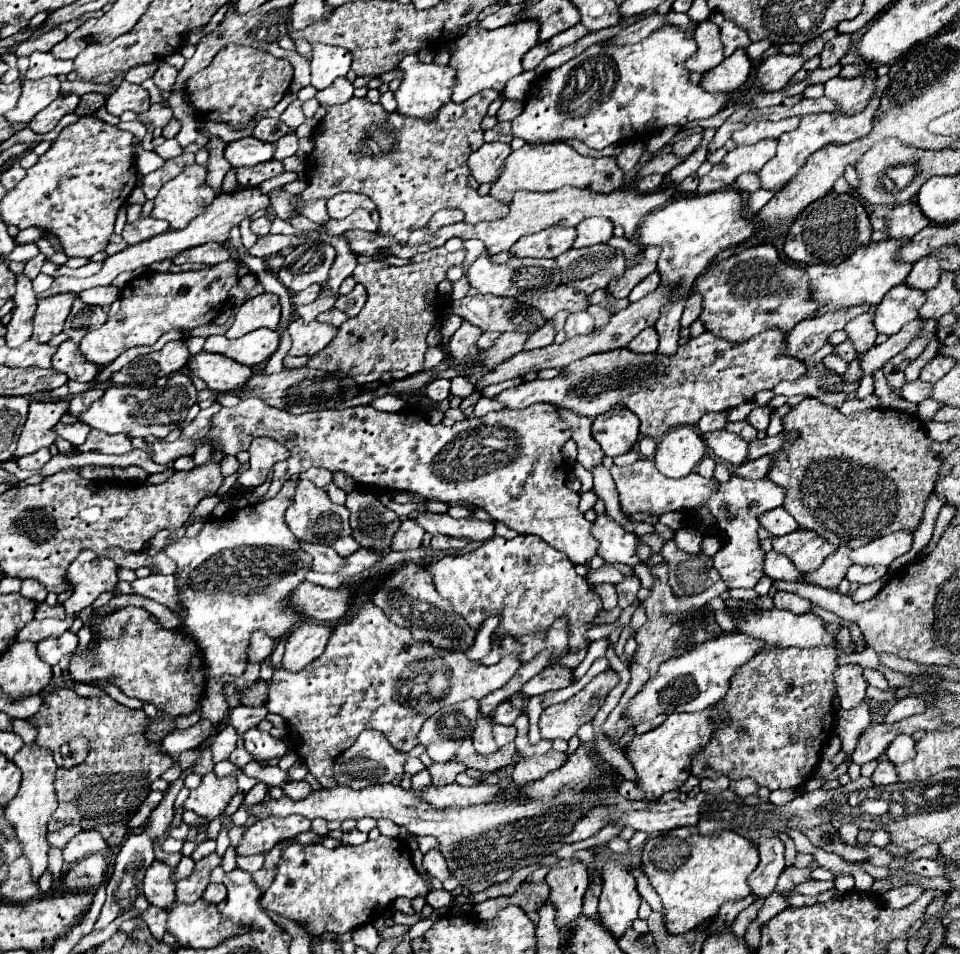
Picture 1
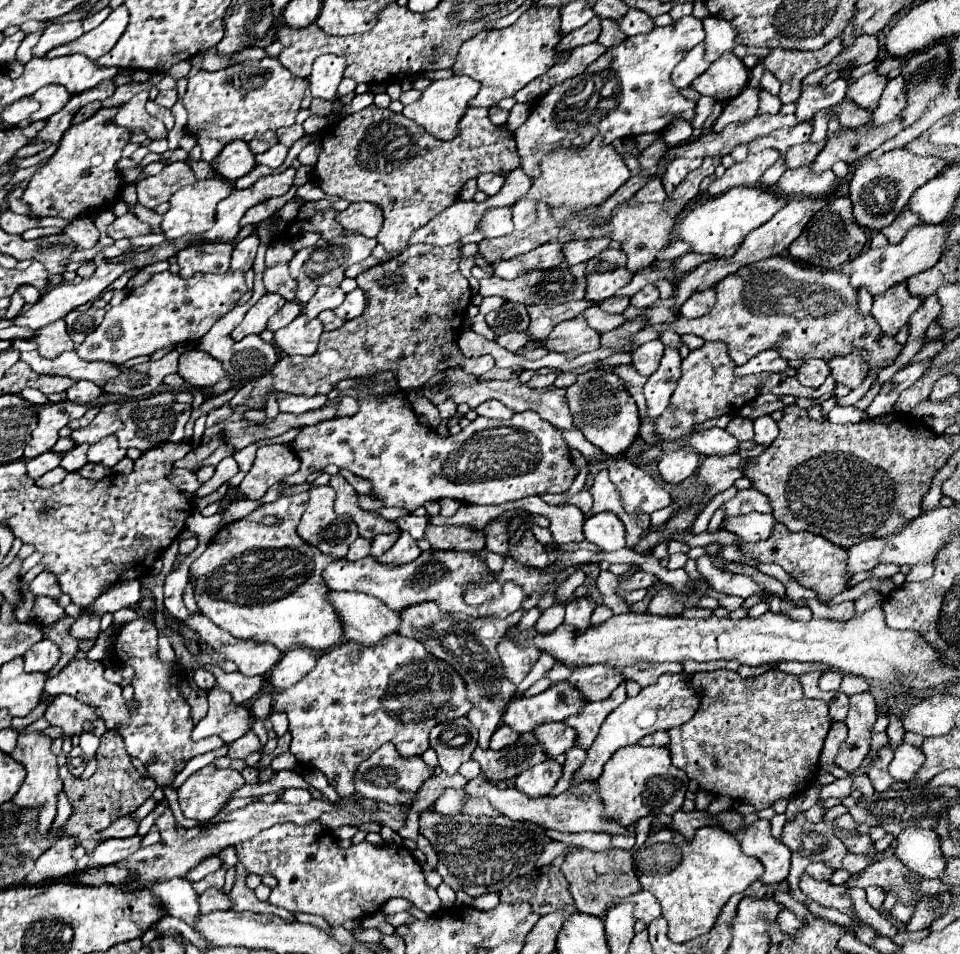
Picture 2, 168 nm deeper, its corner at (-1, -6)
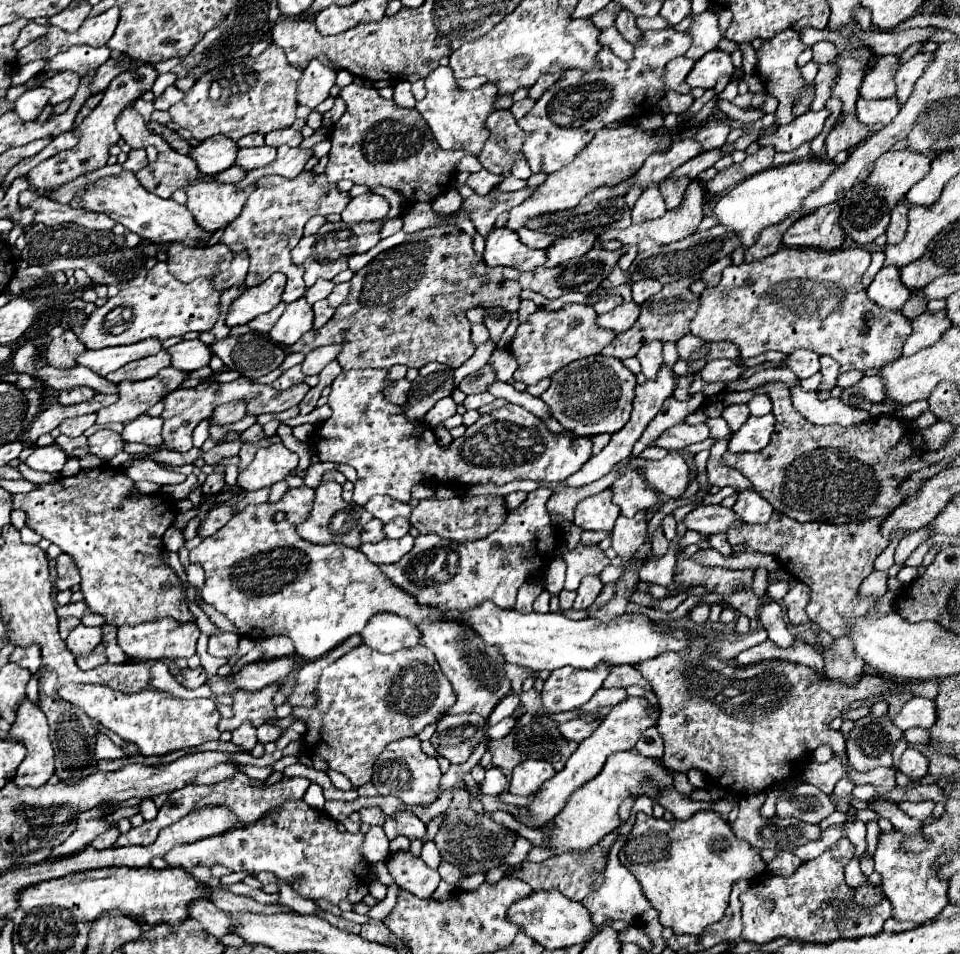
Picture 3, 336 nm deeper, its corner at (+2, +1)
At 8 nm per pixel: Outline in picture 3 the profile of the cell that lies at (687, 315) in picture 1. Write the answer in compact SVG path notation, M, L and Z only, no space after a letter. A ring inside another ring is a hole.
M731 257L719 259L719 261L715 261L713 265L709 265L709 267L701 273L701 279L703 279L709 287L715 287L715 285L721 281L721 271L723 271L725 267L729 267L729 265L731 265Z

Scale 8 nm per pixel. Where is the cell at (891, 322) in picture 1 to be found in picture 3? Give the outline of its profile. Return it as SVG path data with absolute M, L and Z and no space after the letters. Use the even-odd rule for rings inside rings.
M881 267L875 275L875 281L867 287L869 299L873 299L883 309L901 309L903 303L909 299L911 291L901 283L897 267Z

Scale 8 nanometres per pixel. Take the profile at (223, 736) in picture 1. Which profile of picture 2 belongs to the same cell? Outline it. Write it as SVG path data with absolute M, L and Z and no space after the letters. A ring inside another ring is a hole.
M250 730L244 736L240 736L238 740L234 740L232 744L228 744L228 756L230 758L246 758L248 754L256 752L260 748L260 740L258 736Z

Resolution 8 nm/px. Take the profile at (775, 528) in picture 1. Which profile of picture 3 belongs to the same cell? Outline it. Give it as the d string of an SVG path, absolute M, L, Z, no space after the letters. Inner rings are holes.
M707 505L707 507L695 507L685 519L685 527L689 531L699 531L703 535L713 533L727 533L731 527L739 527L743 521L737 517L733 509L727 509L723 505Z

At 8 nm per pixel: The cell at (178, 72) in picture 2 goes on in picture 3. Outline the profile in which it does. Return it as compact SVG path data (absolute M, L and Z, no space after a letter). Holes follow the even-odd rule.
M171 72L159 74L152 87L152 92L154 96L155 97L160 96L167 87L174 84L176 78L177 78L176 75Z

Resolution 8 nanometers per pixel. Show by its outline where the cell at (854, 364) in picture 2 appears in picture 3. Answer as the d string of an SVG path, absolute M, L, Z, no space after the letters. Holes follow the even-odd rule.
M823 355L821 357L821 375L823 375L823 383L819 383L819 389L817 391L831 391L837 383L837 377L839 377L839 365L833 357L829 355Z

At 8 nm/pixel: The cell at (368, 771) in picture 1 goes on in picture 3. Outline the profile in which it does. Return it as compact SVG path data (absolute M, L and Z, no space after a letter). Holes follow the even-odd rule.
M417 737L393 741L385 747L381 757L375 761L373 767L373 785L377 787L379 795L393 795L401 799L405 805L431 805L441 795L441 769L435 757L429 757L421 751L421 741Z

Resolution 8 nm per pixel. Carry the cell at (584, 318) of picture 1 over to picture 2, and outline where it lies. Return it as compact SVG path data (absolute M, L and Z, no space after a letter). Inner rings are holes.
M572 318L560 322L552 334L544 340L544 346L552 352L568 352L576 350L578 354L600 348L600 334L592 330L582 318Z

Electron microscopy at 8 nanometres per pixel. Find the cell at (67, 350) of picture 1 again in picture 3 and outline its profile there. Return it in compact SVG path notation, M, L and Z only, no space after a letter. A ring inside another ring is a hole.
M69 389L69 391L61 391L59 393L59 403L61 405L73 405L73 403L81 403L81 401L89 401L93 399L95 391L93 389Z

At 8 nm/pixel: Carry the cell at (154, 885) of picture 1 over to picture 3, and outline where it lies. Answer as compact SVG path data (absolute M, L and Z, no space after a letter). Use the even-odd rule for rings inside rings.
M199 899L189 907L191 919L199 921L203 925L203 929L213 935L213 937L223 937L233 933L233 919L229 913L217 909L211 901L207 899Z

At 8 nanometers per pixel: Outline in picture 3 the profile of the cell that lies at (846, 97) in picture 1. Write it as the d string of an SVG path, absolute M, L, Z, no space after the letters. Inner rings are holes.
M897 55L879 57L877 63L867 71L867 75L861 83L861 97L863 99L893 97L893 93L895 93L893 77L895 77L899 67L901 67L901 61L899 61Z

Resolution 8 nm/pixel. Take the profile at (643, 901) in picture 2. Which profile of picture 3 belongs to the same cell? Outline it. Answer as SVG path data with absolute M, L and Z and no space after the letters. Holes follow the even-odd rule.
M619 839L619 841L611 847L603 885L581 901L583 907L589 911L593 925L601 925L601 923L605 923L607 919L619 919L619 921L627 921L627 923L635 925L635 923L649 923L651 919L657 917L657 911L649 905L649 901L645 899L645 895L641 893L641 885L635 881L635 877L633 877L633 875L619 863L619 859L617 859L617 853L619 853L621 845L623 845L623 839Z

